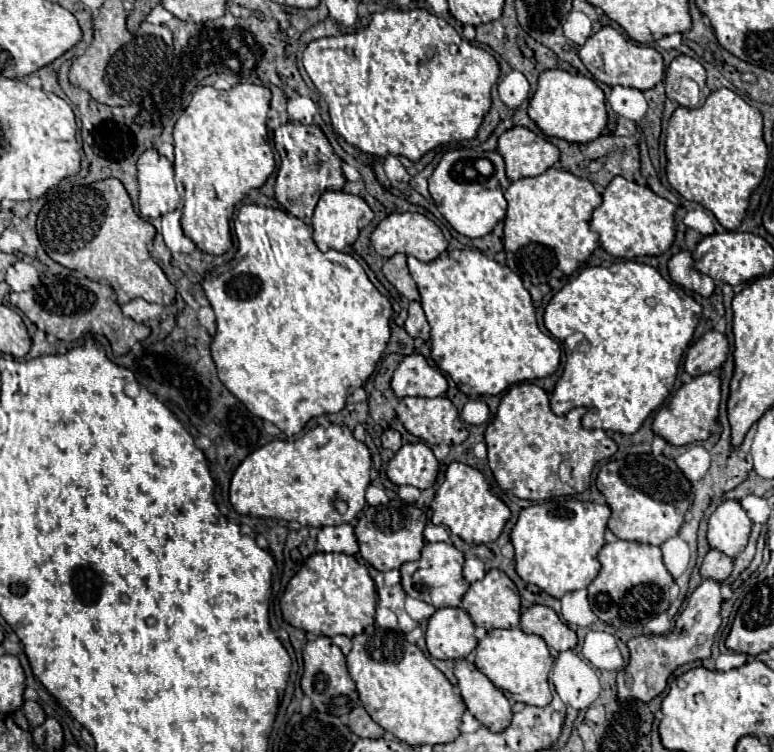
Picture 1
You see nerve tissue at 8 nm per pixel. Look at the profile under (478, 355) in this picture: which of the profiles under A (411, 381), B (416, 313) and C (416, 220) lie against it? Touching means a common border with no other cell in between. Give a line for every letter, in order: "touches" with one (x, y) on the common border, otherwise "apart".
A: touches (442, 372)
B: touches (426, 319)
C: touches (426, 261)

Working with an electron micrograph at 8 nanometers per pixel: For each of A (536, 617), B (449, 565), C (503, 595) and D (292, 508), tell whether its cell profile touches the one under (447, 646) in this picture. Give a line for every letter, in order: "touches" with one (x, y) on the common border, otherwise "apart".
A: apart
B: touches (447, 606)
C: touches (468, 615)
D: apart

